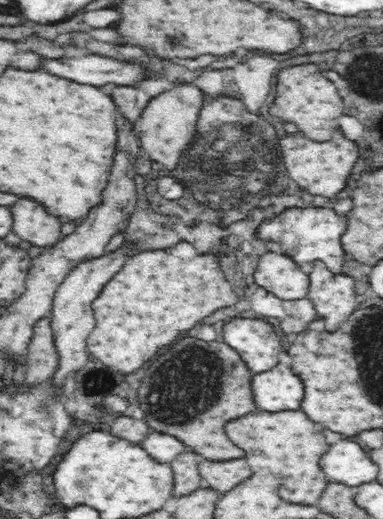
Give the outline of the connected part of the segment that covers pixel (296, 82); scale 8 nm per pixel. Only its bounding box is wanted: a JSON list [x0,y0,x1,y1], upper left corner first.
[270,65,344,141]

